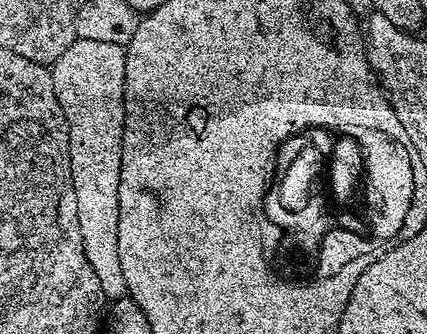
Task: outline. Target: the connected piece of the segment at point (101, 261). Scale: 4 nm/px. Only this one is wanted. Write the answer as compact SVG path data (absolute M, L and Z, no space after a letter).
M77 38L50 67L54 93L68 126L82 249L86 249L86 261L90 261L90 269L94 269L94 277L98 277L101 296L108 301L125 298L128 293L122 261L118 258L118 181L122 173L126 77L124 52L125 48L119 43Z

